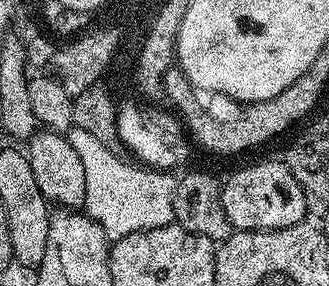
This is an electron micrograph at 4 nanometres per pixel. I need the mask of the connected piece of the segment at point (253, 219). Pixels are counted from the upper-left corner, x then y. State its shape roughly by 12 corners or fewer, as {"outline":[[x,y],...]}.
{"outline":[[266,160],[220,184],[238,230],[287,228],[308,205],[285,163]]}

